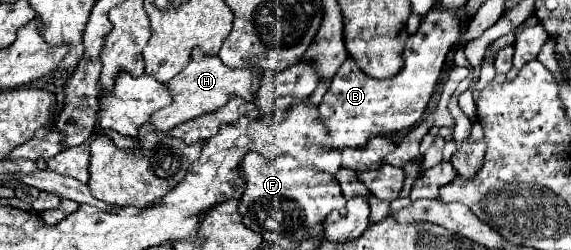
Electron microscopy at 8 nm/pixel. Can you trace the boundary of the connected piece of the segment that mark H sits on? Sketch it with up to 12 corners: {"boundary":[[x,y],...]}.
{"boundary":[[193,49],[167,81],[173,103],[149,123],[169,131],[231,95],[253,99],[273,71],[231,69]]}

